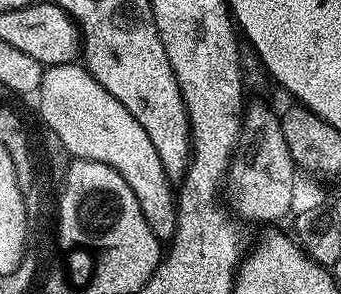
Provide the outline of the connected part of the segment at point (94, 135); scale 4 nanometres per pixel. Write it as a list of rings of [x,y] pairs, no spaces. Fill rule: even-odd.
[[[68,64],[65,66],[49,66],[44,69],[43,72],[43,79],[41,80],[41,84],[39,85],[38,91],[37,91],[37,99],[39,98],[39,110],[41,113],[43,113],[43,122],[48,131],[51,131],[53,133],[56,133],[57,136],[60,138],[61,144],[64,146],[64,148],[67,150],[68,155],[74,156],[75,158],[88,158],[89,160],[93,160],[94,162],[100,162],[101,164],[109,164],[109,168],[113,168],[116,170],[121,177],[125,180],[125,184],[129,184],[129,188],[133,188],[133,196],[137,196],[137,200],[141,204],[141,212],[145,216],[145,220],[149,224],[149,228],[153,233],[158,236],[161,240],[170,240],[175,237],[175,216],[177,213],[177,198],[176,195],[173,193],[173,188],[171,192],[171,186],[173,186],[172,181],[167,177],[167,173],[163,168],[161,168],[161,156],[157,156],[157,148],[153,148],[153,143],[150,142],[149,136],[145,136],[145,128],[141,128],[141,124],[137,124],[137,120],[133,120],[133,116],[129,116],[129,112],[125,108],[125,104],[121,104],[117,99],[115,99],[113,96],[109,96],[109,92],[105,92],[105,88],[101,88],[101,84],[97,84],[97,80],[89,73],[89,71],[84,68],[82,65],[79,64]]]

